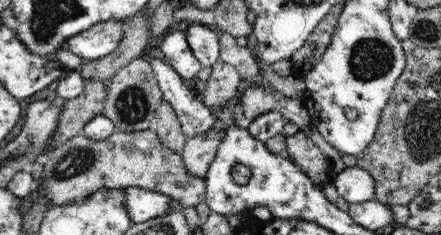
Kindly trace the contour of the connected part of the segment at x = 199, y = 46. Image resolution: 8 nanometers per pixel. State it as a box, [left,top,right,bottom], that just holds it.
[185,23,219,67]

